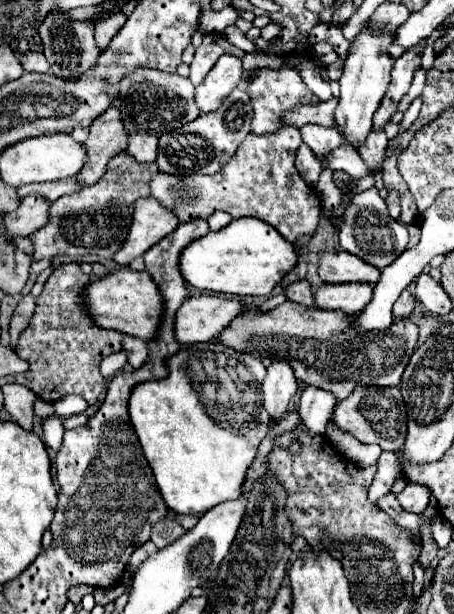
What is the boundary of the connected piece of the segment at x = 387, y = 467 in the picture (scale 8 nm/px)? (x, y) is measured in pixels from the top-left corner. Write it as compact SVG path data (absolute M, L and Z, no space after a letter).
M381 452L377 462L377 474L369 486L369 502L377 504L381 498L385 498L391 490L391 484L395 476L399 474L399 466L395 464L395 452Z

